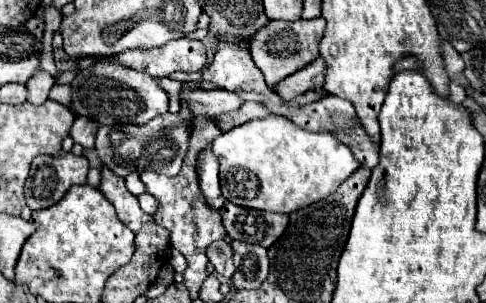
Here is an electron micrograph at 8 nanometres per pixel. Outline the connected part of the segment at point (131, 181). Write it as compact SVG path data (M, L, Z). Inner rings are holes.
M128 174L128 176L126 176L126 186L128 186L128 190L130 190L134 196L140 196L140 194L146 190L138 174Z

